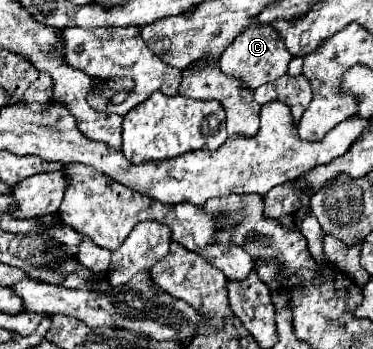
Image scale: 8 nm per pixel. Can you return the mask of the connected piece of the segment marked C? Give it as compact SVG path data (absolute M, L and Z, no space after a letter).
M257 19L251 21L237 37L235 41L223 51L221 55L221 71L225 75L231 75L239 81L243 81L245 87L257 89L269 81L275 81L277 77L287 73L287 65L291 61L291 53L285 49L281 37L273 31L271 25L257 25Z

